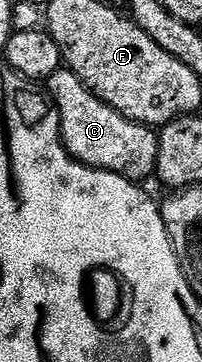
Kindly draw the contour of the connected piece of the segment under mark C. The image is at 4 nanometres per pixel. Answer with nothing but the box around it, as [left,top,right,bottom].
[47,68,159,180]

